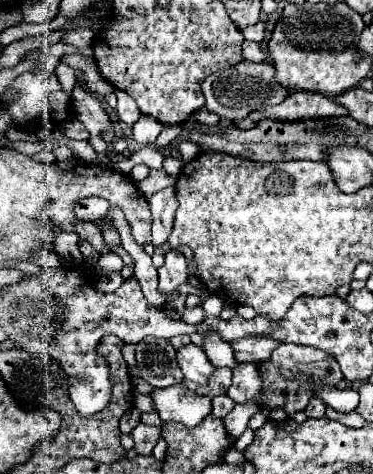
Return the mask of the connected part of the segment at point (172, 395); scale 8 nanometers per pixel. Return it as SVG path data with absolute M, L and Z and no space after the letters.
M182 383L166 389L154 389L150 397L162 421L178 421L186 427L196 427L212 411L210 397L200 397L188 391Z

